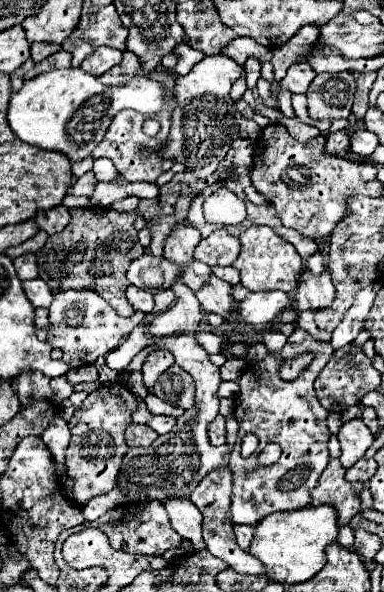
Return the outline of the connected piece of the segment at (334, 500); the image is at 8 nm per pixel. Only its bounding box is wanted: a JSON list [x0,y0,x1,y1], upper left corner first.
[311,458,361,526]

